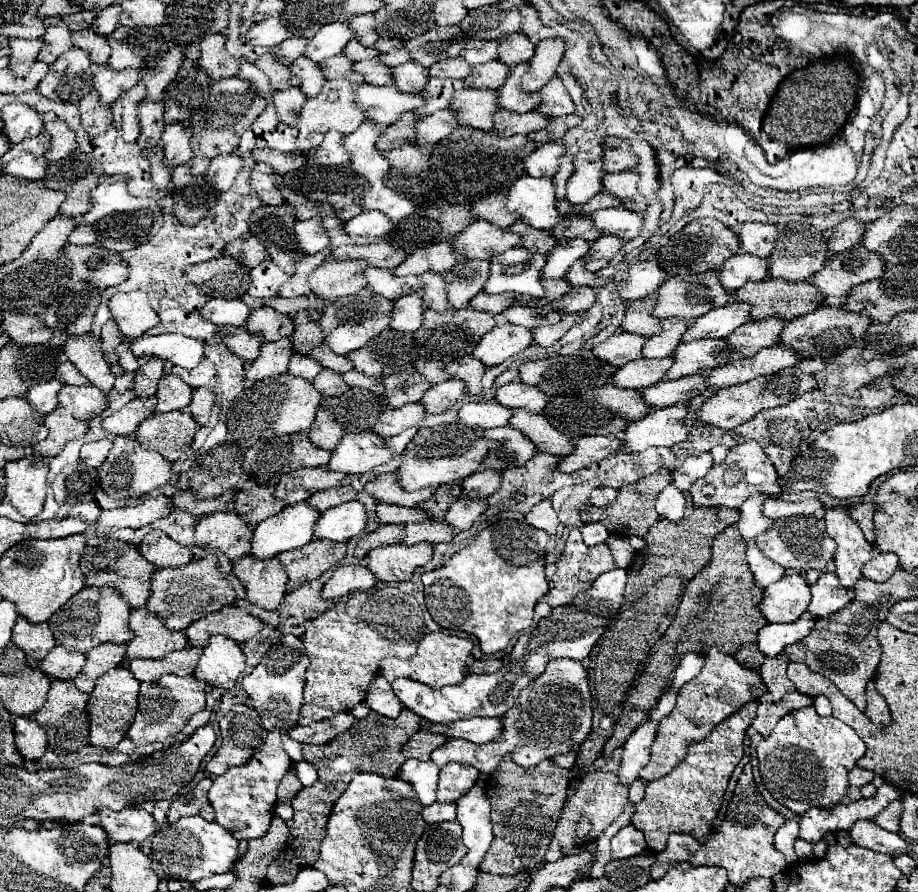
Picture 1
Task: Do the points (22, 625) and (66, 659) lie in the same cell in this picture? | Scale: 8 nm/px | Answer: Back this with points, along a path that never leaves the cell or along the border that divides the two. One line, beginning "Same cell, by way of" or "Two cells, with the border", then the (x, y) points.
Two cells, with the border (39, 667), (40, 662), (44, 660), (46, 654), (49, 654), (54, 649), (54, 646), (57, 646), (57, 643)

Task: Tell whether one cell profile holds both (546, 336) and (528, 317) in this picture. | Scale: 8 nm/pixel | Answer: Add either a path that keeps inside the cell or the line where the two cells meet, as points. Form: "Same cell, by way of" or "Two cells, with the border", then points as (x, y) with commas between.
Two cells, with the border (532, 329), (558, 323), (560, 322), (560, 320), (564, 319), (565, 313)

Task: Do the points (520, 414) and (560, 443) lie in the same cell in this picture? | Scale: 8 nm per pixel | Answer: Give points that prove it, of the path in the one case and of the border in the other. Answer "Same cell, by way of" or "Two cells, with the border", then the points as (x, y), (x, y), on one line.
Same cell, by way of (540, 430)

